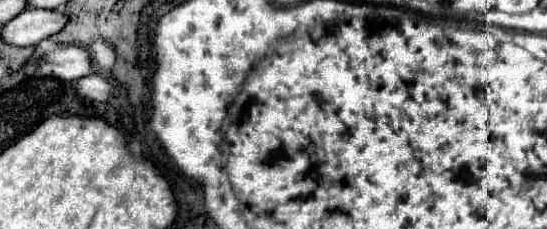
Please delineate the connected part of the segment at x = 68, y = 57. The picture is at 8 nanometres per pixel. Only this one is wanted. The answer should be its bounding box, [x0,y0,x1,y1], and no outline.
[41,45,91,81]

